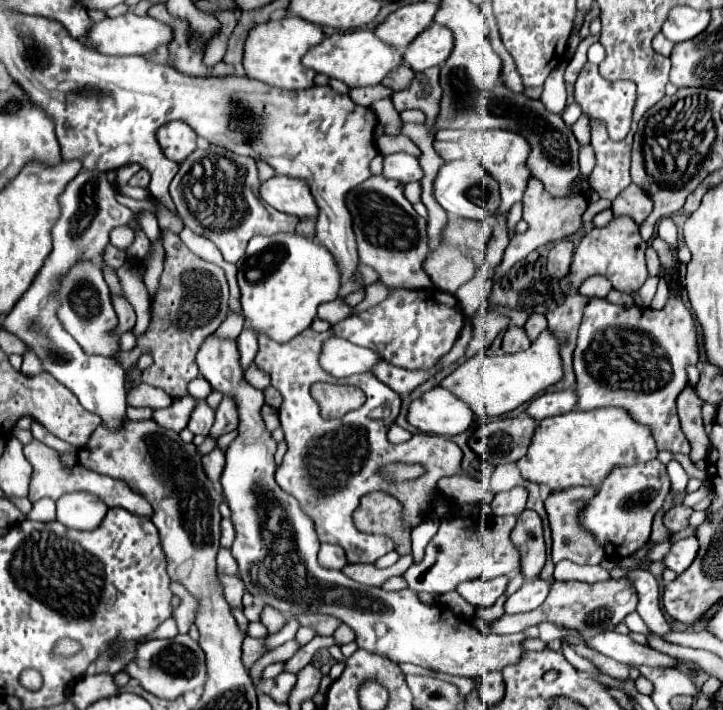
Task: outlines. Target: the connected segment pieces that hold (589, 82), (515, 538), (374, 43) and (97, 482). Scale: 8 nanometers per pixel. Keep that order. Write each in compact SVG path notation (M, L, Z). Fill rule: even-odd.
M593 63L583 65L579 79L575 83L575 101L581 105L583 113L587 113L591 117L591 121L595 121L595 119L605 121L611 139L621 141L629 133L635 99L637 99L637 85L633 81L624 80L624 87L611 87L611 81L607 81L599 75L597 65L593 65Z
M525 509L511 533L511 541L521 553L521 571L527 579L535 579L545 565L543 523L537 511Z
M371 29L333 33L329 37L325 37L317 47L311 47L303 57L305 67L313 69L315 73L323 73L331 79L339 79L349 89L381 83L381 79L391 69L395 69L399 63L401 63L401 51L385 45L381 39L375 37L375 33Z
M33 439L33 443L27 443L23 447L23 453L25 453L27 461L33 465L33 477L31 477L31 483L29 483L29 501L31 503L43 499L43 497L49 497L49 499L57 501L65 493L87 491L87 493L95 493L109 507L123 507L129 513L145 515L145 517L149 517L153 513L153 509L147 503L147 499L141 497L141 495L137 495L137 493L133 493L125 481L113 479L113 477L107 477L107 475L101 475L101 473L95 473L95 471L89 471L89 469L81 467L81 465L67 467L67 465L61 463L61 455L57 451L53 451L51 447L45 447L37 439Z

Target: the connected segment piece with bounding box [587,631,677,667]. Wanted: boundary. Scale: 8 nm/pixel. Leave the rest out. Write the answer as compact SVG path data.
M615 631L599 633L587 639L587 647L595 649L597 653L611 657L615 661L627 665L649 665L649 667L677 667L677 659L667 657L651 647L635 643L629 635L619 635Z

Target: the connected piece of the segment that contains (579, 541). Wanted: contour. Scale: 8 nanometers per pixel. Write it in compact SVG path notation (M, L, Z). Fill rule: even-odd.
M571 487L565 491L553 491L545 501L545 509L553 533L553 547L551 547L553 563L569 559L577 565L599 565L605 559L605 551L601 551L601 543L597 543L597 539L593 539L593 535L589 535L587 531L581 531L581 523L577 523L577 515L581 515L581 507L585 507L585 501L593 499L593 495L597 495L597 487Z

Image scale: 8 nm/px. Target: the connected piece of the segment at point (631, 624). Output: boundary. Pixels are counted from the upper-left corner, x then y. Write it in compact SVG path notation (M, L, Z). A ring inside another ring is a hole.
M631 613L631 615L625 619L625 625L627 625L631 631L635 631L635 633L651 635L651 633L649 633L649 629L643 625L643 621L641 621L641 617L637 615L637 613Z

